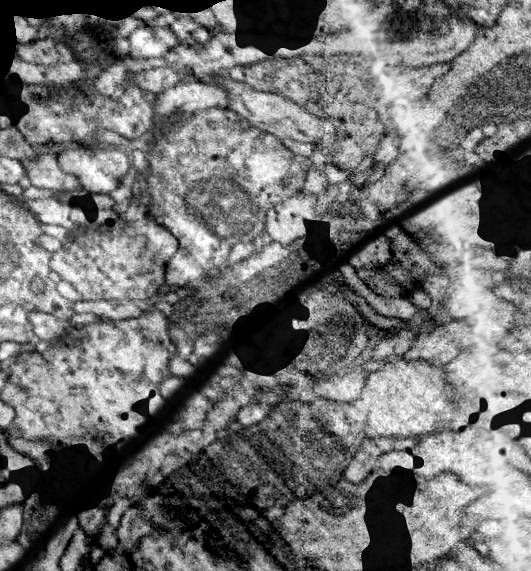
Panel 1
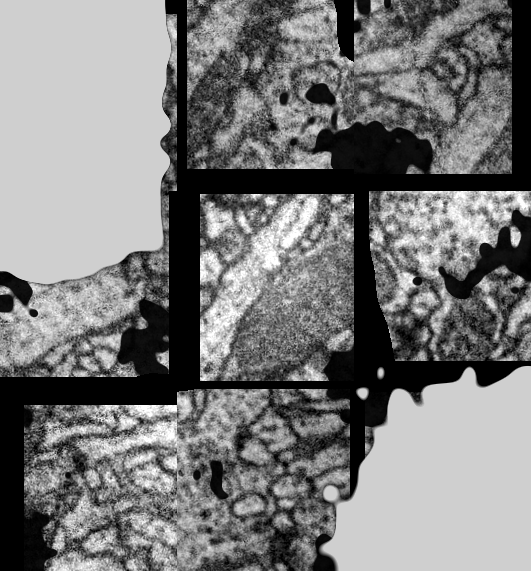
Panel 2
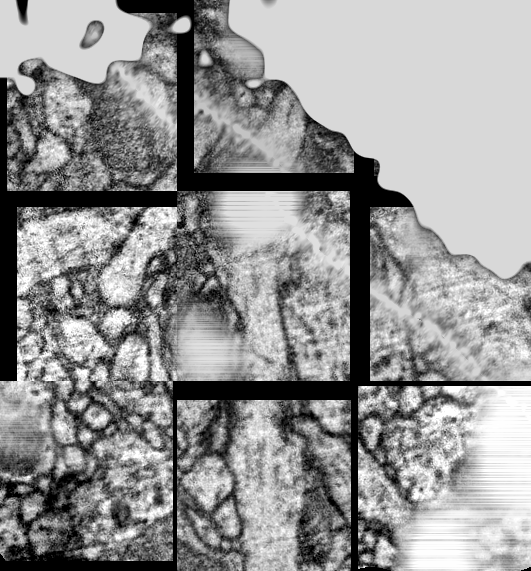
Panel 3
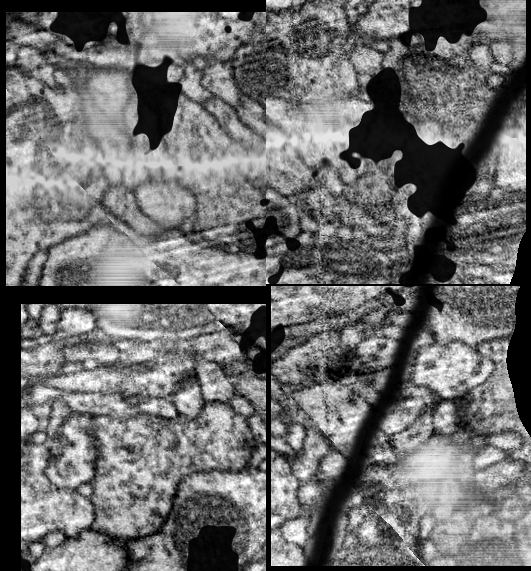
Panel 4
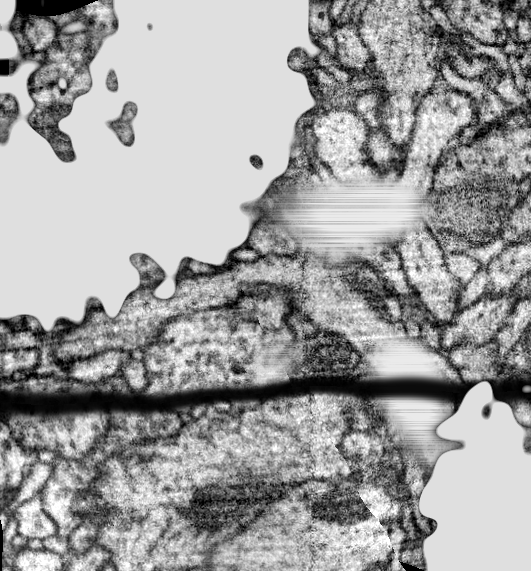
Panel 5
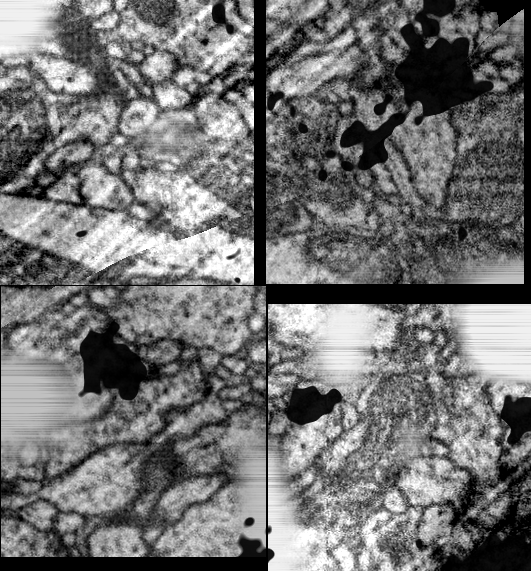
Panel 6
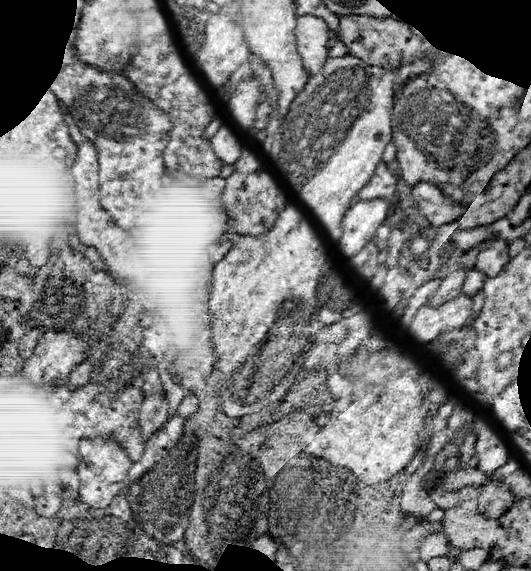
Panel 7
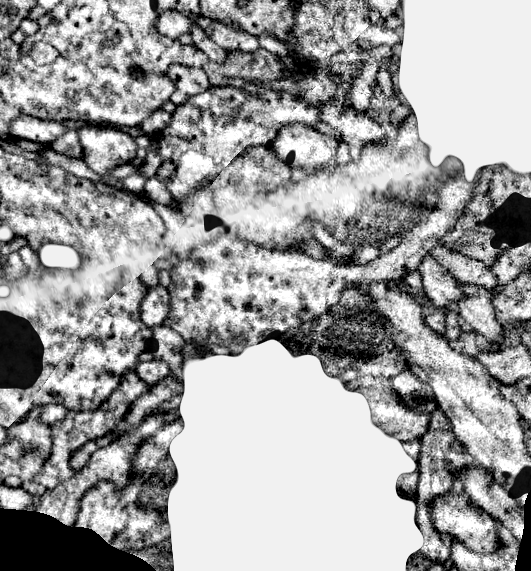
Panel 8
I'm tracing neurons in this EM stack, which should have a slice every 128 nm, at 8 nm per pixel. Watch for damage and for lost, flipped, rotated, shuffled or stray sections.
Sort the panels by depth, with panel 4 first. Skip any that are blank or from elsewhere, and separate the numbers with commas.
4, 7, 6, 3, 5, 8, 2, 1

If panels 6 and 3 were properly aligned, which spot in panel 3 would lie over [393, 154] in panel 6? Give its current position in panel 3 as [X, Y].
[138, 238]

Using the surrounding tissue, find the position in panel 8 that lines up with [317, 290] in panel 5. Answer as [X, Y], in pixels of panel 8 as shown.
[346, 275]

